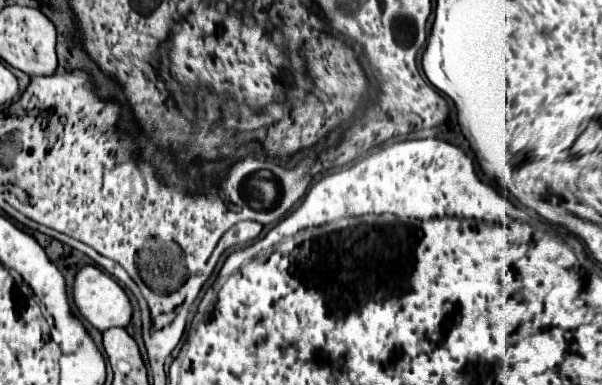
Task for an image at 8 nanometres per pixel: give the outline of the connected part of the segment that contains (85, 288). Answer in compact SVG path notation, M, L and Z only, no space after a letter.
M97 266L79 268L79 272L75 274L75 282L73 282L73 302L79 310L79 314L99 332L103 332L111 326L127 326L131 320L131 302L129 302L127 294L107 272L103 272Z

